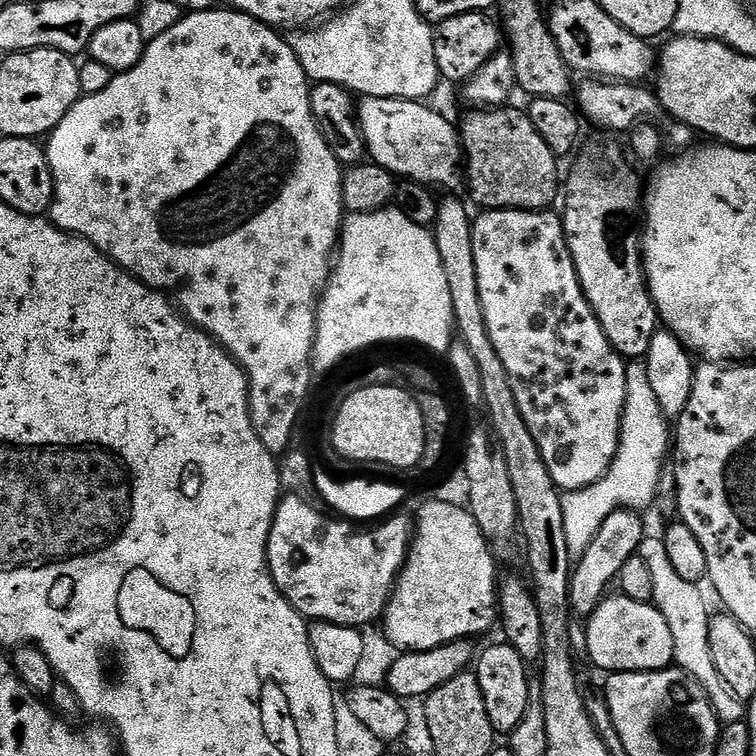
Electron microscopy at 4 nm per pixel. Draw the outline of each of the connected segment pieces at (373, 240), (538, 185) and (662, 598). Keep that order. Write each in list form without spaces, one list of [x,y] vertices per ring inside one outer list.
[[[395,206],[370,214],[345,215],[340,225],[338,263],[316,305],[314,349],[318,352],[318,367],[328,368],[337,354],[384,336],[416,336],[417,342],[427,344],[432,354],[447,353],[454,340],[450,286],[446,283],[446,270],[442,270],[442,258],[438,258],[436,237],[429,229],[410,222]]]
[[[501,106],[499,108],[489,108],[487,110],[472,110],[469,111],[469,116],[464,121],[458,124],[458,133],[460,145],[463,148],[463,159],[466,161],[466,192],[472,195],[472,200],[477,204],[477,209],[480,210],[503,210],[506,208],[518,208],[522,212],[539,212],[548,210],[553,207],[552,203],[558,200],[558,184],[556,188],[556,164],[558,158],[550,150],[550,146],[542,138],[542,134],[538,134],[538,130],[534,130],[534,122],[530,122],[530,118],[523,111],[520,112],[513,106]]]
[[[649,535],[640,543],[639,559],[644,559],[644,568],[648,571],[648,580],[652,583],[651,603],[659,608],[666,618],[666,626],[670,626],[670,634],[674,638],[675,667],[681,668],[687,676],[693,676],[700,683],[705,698],[716,711],[716,718],[721,725],[739,724],[745,719],[745,705],[734,694],[726,690],[722,678],[718,678],[718,670],[714,670],[714,658],[710,658],[710,638],[708,637],[708,622],[710,612],[702,605],[696,604],[694,585],[678,578],[674,568],[670,566],[670,558],[666,555],[663,539],[659,535]]]

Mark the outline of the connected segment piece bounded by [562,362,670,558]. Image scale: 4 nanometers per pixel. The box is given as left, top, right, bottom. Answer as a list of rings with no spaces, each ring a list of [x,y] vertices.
[[[629,363],[627,370],[620,441],[612,465],[598,482],[577,492],[563,493],[562,496],[562,526],[566,526],[566,550],[572,558],[586,554],[586,546],[590,546],[594,534],[598,534],[602,522],[606,522],[610,514],[621,510],[644,510],[656,498],[662,471],[660,459],[670,450],[670,428],[654,398],[654,390],[650,387],[650,378],[646,378],[643,363]]]

